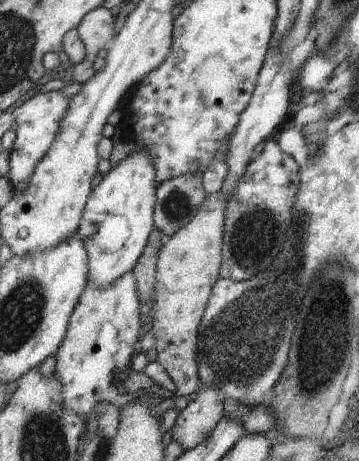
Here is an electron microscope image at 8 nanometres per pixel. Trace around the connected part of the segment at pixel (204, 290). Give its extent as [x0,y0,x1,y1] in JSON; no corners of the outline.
[153,191,228,397]

